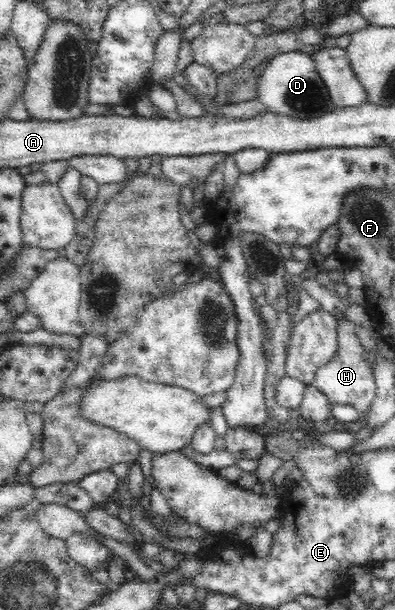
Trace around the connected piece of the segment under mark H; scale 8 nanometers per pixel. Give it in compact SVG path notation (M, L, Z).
M342 319L337 323L338 345L336 355L330 357L326 364L318 366L310 384L320 390L330 403L352 405L359 412L368 411L370 403L376 397L374 364L366 358L365 348L358 338L357 326L352 321Z

